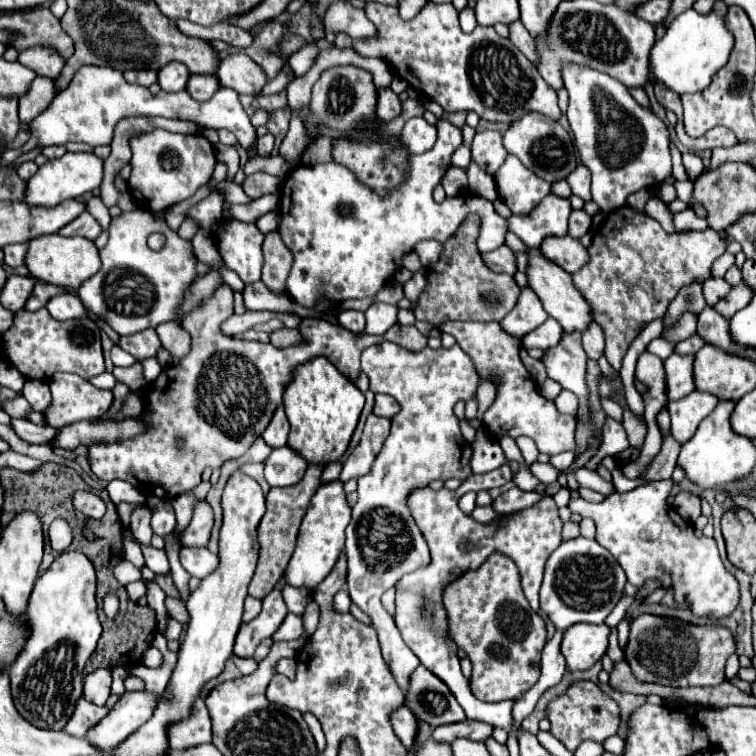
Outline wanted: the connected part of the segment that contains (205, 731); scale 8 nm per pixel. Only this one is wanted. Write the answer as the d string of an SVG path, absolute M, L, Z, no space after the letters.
M203 699L195 701L195 707L189 719L183 719L171 725L169 735L171 735L171 749L191 749L213 741L211 719Z

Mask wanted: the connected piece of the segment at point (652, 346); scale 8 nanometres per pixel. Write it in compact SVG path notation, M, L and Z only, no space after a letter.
M653 339L651 341L646 350L650 353L653 353L653 355L657 355L657 357L661 357L663 361L673 353L673 343L669 343L669 341L665 341L665 339Z

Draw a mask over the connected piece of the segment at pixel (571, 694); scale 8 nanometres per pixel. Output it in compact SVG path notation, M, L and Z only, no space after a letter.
M579 681L575 683L563 697L555 699L547 707L547 719L551 721L551 733L571 751L585 739L593 739L603 743L609 735L615 735L619 727L619 707L607 697L595 683Z

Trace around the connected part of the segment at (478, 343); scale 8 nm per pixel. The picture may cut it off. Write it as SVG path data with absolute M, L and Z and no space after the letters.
M451 321L443 323L439 327L443 333L449 333L457 339L459 347L473 359L477 371L481 377L487 379L499 379L497 387L497 399L495 403L483 413L483 425L491 435L509 435L519 437L527 435L531 437L541 453L557 455L561 451L571 451L575 457L583 457L585 451L579 451L577 439L575 439L575 417L573 415L561 415L553 401L547 401L539 389L537 383L531 379L529 371L525 369L521 357L519 357L519 339L511 337L501 329L499 323L477 323L477 321Z

